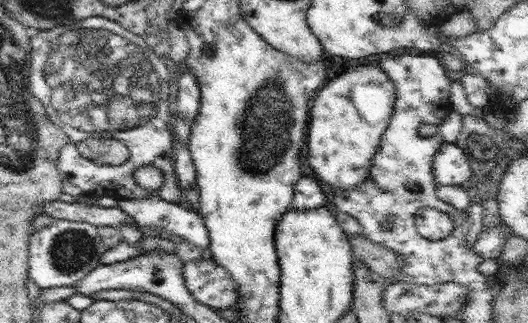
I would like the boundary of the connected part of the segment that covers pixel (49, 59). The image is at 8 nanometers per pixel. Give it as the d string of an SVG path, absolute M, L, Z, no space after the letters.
M90 16L82 21L76 21L70 26L54 26L50 30L34 31L31 34L31 47L32 52L30 54L30 68L29 73L31 92L42 102L48 117L58 125L63 132L68 136L69 144L64 146L64 149L60 152L58 162L58 169L60 169L60 178L63 182L71 182L72 184L79 186L82 189L83 194L100 197L111 196L116 200L124 199L141 199L148 195L148 192L136 184L136 178L134 178L134 171L142 165L154 165L162 171L164 171L164 184L160 186L160 197L162 199L177 204L180 199L184 197L184 192L178 185L176 173L174 172L173 161L173 138L171 136L172 125L170 125L169 114L169 81L171 78L170 70L165 65L165 61L157 57L148 44L144 41L144 38L126 30L120 24L116 23L105 17Z

